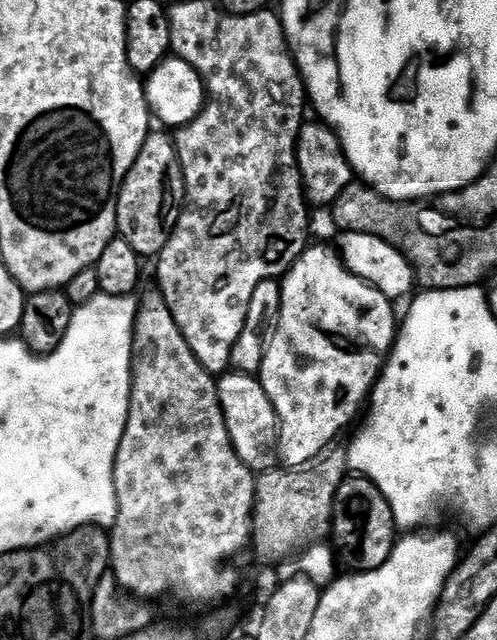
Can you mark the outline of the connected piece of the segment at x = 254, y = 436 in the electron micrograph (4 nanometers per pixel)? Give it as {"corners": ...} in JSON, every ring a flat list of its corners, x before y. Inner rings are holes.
{"corners":[[229,370,217,379,216,389,222,406,222,414,226,418,226,430,230,434,230,442,240,461,254,474,273,471,280,460,280,420,276,416,275,406,270,402,270,398,259,379,247,372]]}

